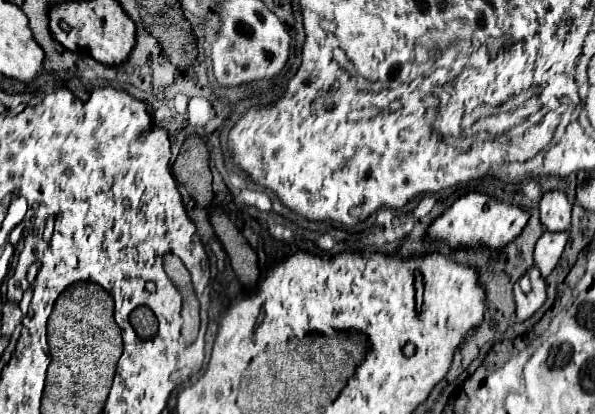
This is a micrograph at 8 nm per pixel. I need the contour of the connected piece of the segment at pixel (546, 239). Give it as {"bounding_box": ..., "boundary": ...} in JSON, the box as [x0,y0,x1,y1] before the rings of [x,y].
{"bounding_box":[535,230,569,278],"boundary":[[[545,230],[535,246],[535,264],[541,268],[541,274],[547,278],[551,270],[557,266],[563,248],[569,240],[569,232],[549,232]]]}

